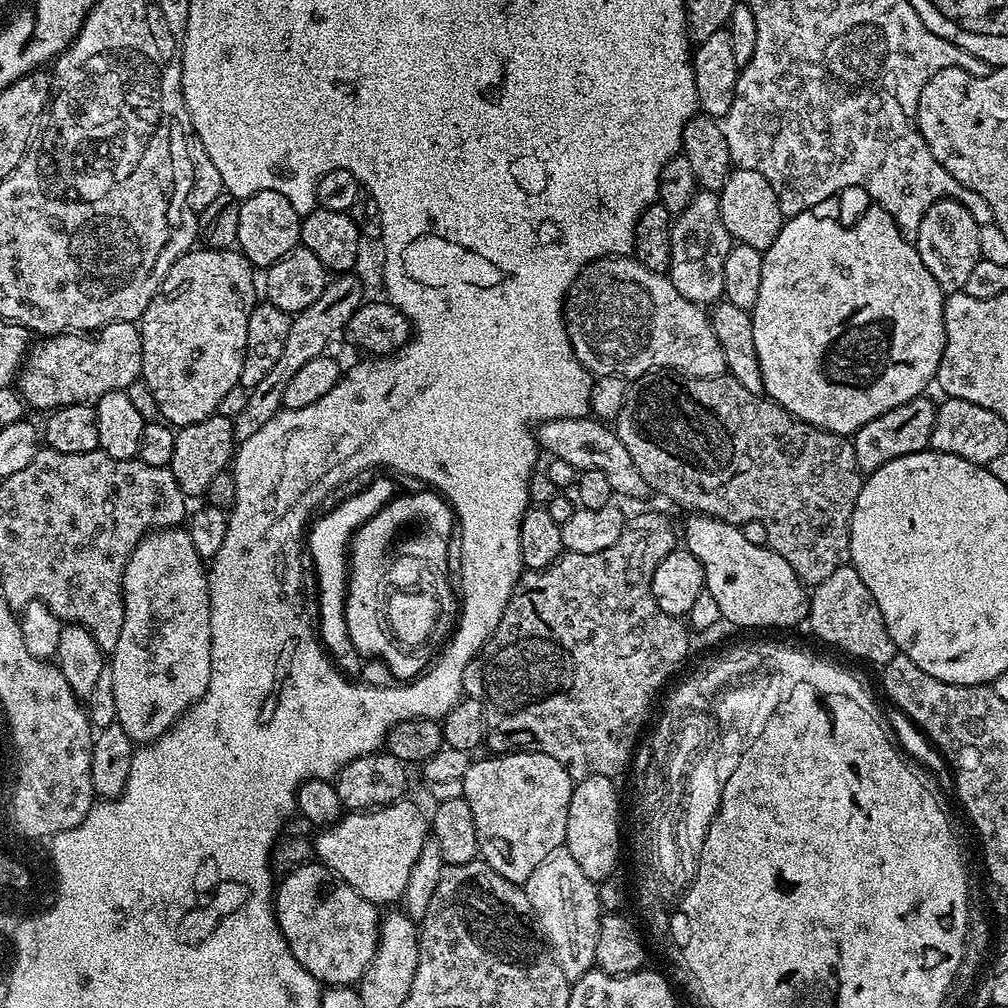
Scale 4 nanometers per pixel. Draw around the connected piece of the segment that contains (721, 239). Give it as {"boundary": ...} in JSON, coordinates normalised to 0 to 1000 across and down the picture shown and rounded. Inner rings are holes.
{"boundary":[[[691,189],[689,196],[685,200],[685,204],[681,204],[681,208],[674,211],[667,219],[667,262],[663,265],[662,273],[665,275],[667,282],[673,288],[673,292],[677,292],[677,296],[681,296],[685,300],[695,304],[705,304],[718,294],[718,281],[716,280],[716,267],[720,264],[720,252],[727,244],[726,234],[720,228],[720,224],[714,218],[714,196],[709,190]]]}

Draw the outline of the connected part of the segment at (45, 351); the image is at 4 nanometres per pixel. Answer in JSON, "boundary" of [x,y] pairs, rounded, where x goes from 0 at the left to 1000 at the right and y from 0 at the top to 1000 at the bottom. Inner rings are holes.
{"boundary":[[[113,318],[103,322],[94,331],[45,332],[27,347],[18,370],[18,390],[29,406],[37,405],[47,411],[70,401],[91,401],[106,389],[130,386],[141,373],[141,335],[139,326],[129,318]]]}

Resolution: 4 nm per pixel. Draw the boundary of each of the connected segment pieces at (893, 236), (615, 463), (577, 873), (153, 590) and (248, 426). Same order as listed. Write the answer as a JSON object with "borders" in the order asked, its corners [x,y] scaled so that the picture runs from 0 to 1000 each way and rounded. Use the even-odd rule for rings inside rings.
{"borders":[[[[868,204],[850,216],[849,222],[840,226],[829,218],[820,218],[817,214],[810,214],[809,209],[797,210],[779,217],[774,225],[772,236],[764,245],[757,247],[756,284],[752,284],[750,303],[744,307],[746,312],[746,330],[748,331],[748,347],[752,351],[752,363],[756,367],[756,379],[762,396],[776,403],[785,413],[803,421],[805,425],[814,425],[832,433],[842,435],[859,419],[867,419],[871,411],[879,411],[879,407],[887,407],[887,403],[895,403],[908,393],[918,392],[929,375],[929,368],[935,359],[938,327],[937,326],[937,299],[938,291],[931,284],[927,272],[919,268],[919,260],[911,252],[908,241],[900,238],[891,228],[887,216],[879,212],[879,208]]],[[[558,415],[557,417],[541,417],[531,426],[532,439],[537,445],[545,449],[545,453],[565,458],[572,466],[597,466],[605,477],[608,489],[615,492],[639,492],[644,491],[643,480],[637,474],[637,470],[629,462],[629,454],[625,454],[625,446],[617,442],[617,438],[611,434],[606,424],[598,425],[588,415]]],[[[558,840],[542,847],[542,851],[530,859],[530,867],[526,867],[518,880],[522,891],[526,891],[528,908],[540,932],[558,958],[558,966],[562,966],[565,974],[570,974],[577,966],[588,963],[597,908],[592,874],[581,871],[577,859],[569,855],[563,840]]],[[[176,522],[174,524],[157,524],[142,532],[137,538],[137,542],[129,550],[129,554],[125,558],[125,565],[123,566],[123,616],[121,617],[121,629],[117,633],[117,637],[113,641],[113,645],[109,649],[109,666],[111,669],[111,676],[113,677],[113,700],[115,701],[115,717],[121,720],[121,724],[126,728],[128,733],[132,736],[149,736],[155,731],[160,730],[161,727],[166,726],[184,705],[190,701],[194,695],[198,694],[204,687],[204,681],[208,677],[208,661],[210,660],[210,634],[208,633],[208,589],[206,588],[206,563],[204,563],[204,556],[197,552],[192,540],[189,537],[189,530],[182,523]]],[[[337,272],[326,277],[325,283],[319,288],[315,300],[311,300],[309,304],[304,304],[304,308],[293,311],[290,313],[288,331],[284,331],[284,344],[276,354],[276,359],[272,359],[267,369],[256,379],[256,383],[245,386],[242,402],[238,405],[238,410],[230,417],[230,431],[235,438],[248,435],[248,431],[256,431],[268,415],[272,415],[275,409],[279,408],[282,399],[282,384],[292,375],[292,371],[308,359],[308,355],[315,355],[326,348],[325,340],[333,332],[340,330],[344,326],[345,319],[351,308],[355,308],[358,302],[362,301],[361,286],[357,283],[357,278],[353,272]]]]}

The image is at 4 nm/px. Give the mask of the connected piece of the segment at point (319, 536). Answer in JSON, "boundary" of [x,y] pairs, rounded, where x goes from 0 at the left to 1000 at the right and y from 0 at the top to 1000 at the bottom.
{"boundary":[[[369,480],[361,492],[353,492],[353,496],[345,496],[337,508],[321,516],[317,524],[313,524],[310,544],[313,547],[313,560],[317,560],[317,580],[321,582],[321,632],[323,635],[345,635],[341,623],[341,615],[337,615],[337,582],[343,578],[343,553],[345,541],[350,528],[361,519],[370,515],[385,500],[385,495],[395,486],[390,480]]]}

